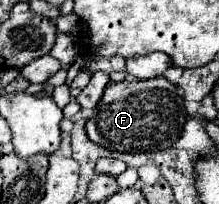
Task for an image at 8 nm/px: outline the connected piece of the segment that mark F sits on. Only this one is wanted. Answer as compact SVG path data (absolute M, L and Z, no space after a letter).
M155 77L147 81L109 83L101 103L95 107L95 115L87 121L85 129L93 143L111 151L163 151L177 143L187 117L189 115L177 85L169 83L165 77Z

